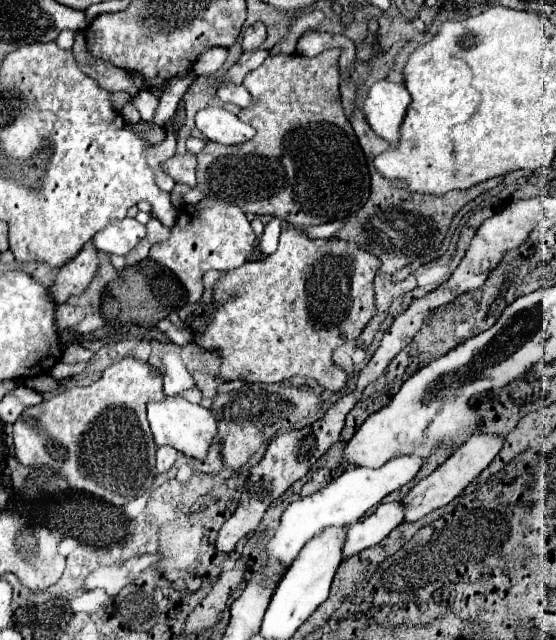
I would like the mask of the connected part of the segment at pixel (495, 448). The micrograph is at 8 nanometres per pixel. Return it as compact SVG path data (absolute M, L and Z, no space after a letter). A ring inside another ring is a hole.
M474 434L462 448L458 448L458 452L454 452L442 466L438 466L430 476L426 476L424 480L420 480L402 500L402 508L404 508L404 520L402 522L416 522L420 518L424 518L426 514L434 512L440 506L450 504L500 452L502 448L502 438L500 436L492 436L492 434Z

